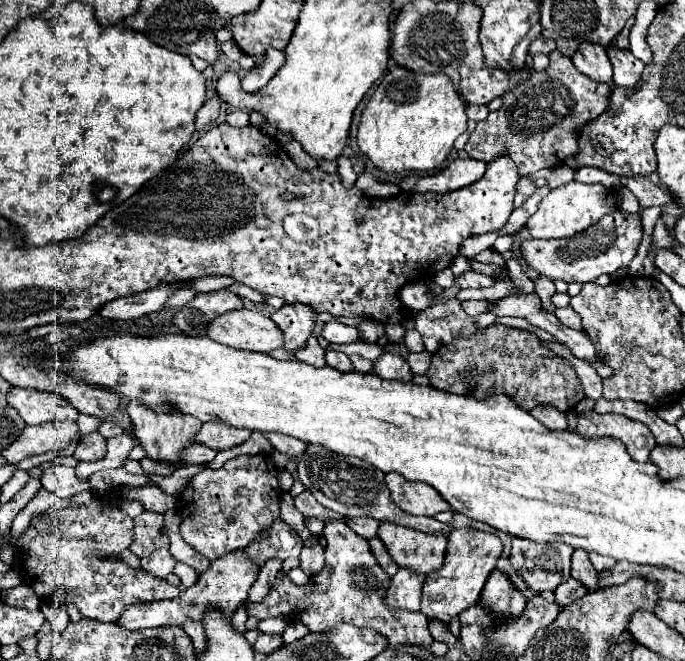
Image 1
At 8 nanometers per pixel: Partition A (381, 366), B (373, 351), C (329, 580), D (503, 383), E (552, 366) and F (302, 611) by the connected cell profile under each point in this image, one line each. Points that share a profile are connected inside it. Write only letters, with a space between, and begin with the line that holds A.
A
B
C F
D E

